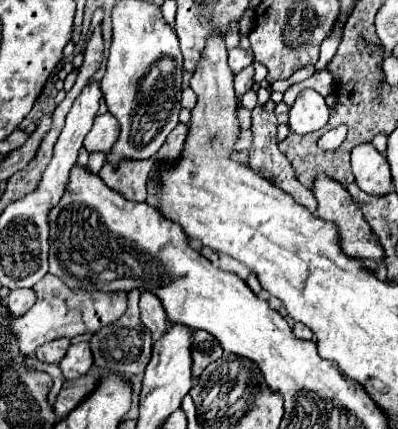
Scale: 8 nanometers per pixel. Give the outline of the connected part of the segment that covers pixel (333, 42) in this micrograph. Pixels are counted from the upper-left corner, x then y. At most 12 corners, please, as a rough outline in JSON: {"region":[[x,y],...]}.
{"region":[[333,33],[320,46],[316,71],[326,68],[335,55],[341,33]]}

